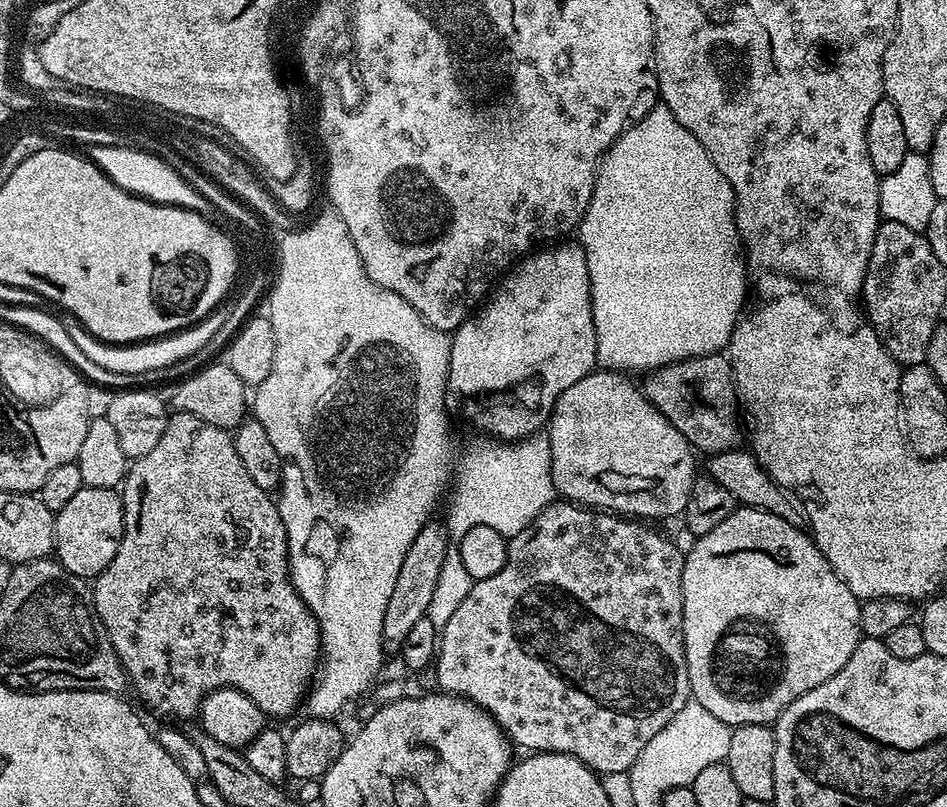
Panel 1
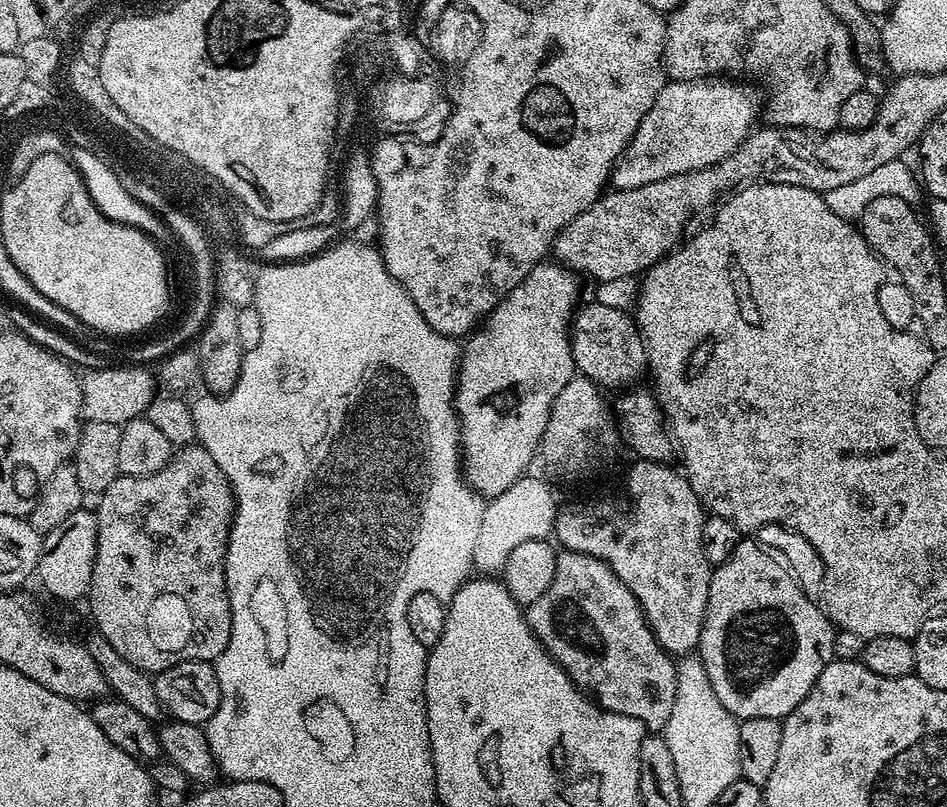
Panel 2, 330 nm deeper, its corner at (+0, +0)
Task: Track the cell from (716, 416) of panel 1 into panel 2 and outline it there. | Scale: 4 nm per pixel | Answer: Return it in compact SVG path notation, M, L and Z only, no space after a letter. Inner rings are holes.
M589 302L588 305L581 307L579 311L573 315L570 321L570 339L572 342L572 361L576 363L576 372L579 375L586 377L587 380L593 380L597 386L601 389L607 390L607 388L624 388L620 390L628 390L633 386L639 385L636 384L639 382L643 376L646 376L646 373L649 371L648 366L648 350L644 347L644 339L642 338L642 334L640 333L640 328L637 326L636 321L634 319L633 313L631 311L625 310L623 308L615 308L614 306L602 306L601 304L597 304L595 302Z

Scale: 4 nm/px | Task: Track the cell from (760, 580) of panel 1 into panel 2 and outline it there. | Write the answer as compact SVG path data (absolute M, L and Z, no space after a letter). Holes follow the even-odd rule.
M744 538L741 539L740 545L734 550L734 554L730 554L730 558L726 562L715 565L712 569L710 598L706 602L706 614L704 615L704 625L700 635L698 658L706 666L706 674L710 674L710 686L714 686L714 694L718 694L718 702L722 702L722 706L726 706L726 710L730 710L732 716L740 720L774 718L783 721L784 717L789 716L794 710L794 706L798 706L798 702L802 702L802 698L806 698L806 694L810 694L814 682L818 682L818 674L822 674L825 666L834 659L836 633L837 629L829 620L828 613L817 601L806 596L791 571L768 548L758 544L755 539Z

